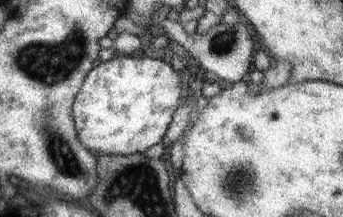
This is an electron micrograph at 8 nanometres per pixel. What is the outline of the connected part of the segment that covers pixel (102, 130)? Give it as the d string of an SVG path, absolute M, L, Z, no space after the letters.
M162 55L143 59L120 56L111 61L102 62L101 65L96 65L90 70L72 106L77 138L95 155L122 156L145 153L152 145L161 143L179 108L180 97L182 97L180 74L176 72L175 66L171 66Z

